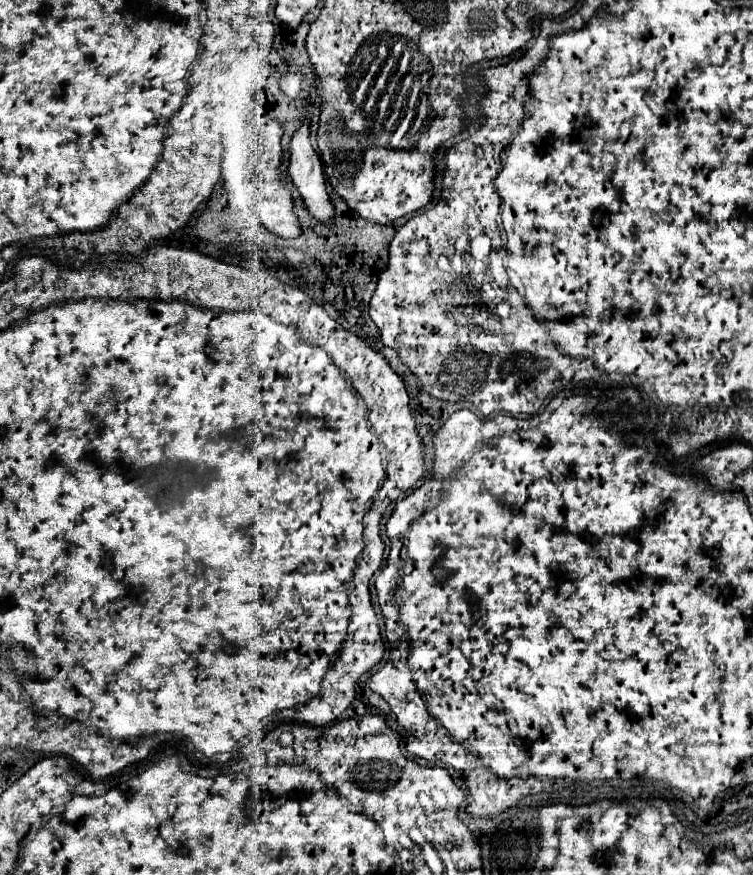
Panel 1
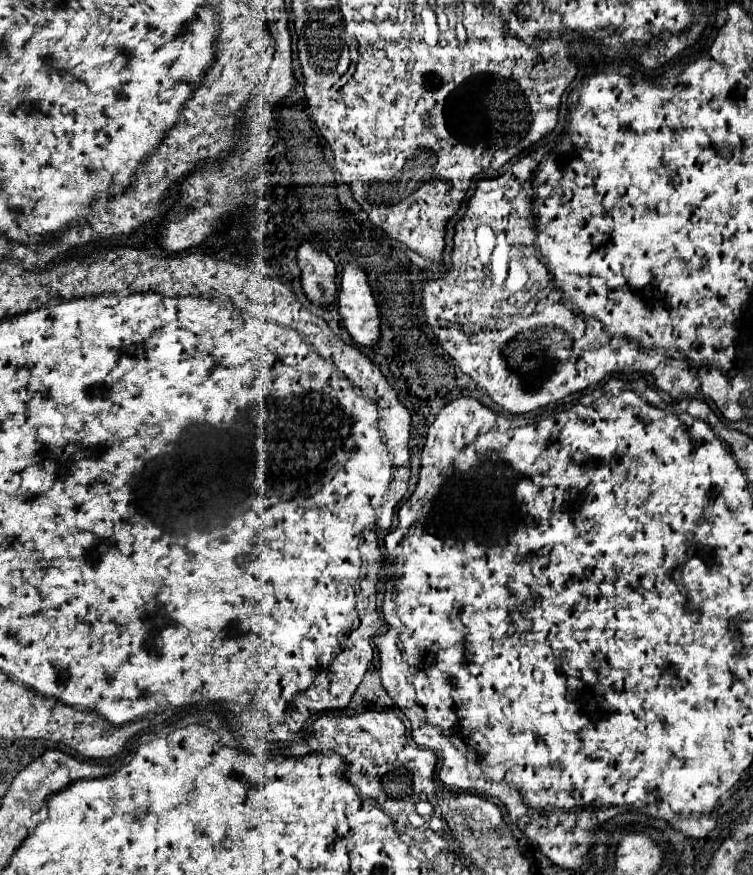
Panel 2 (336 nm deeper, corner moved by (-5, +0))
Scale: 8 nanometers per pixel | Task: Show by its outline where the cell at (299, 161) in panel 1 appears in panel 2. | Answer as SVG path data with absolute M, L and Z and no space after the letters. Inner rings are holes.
M347 264L341 274L339 312L343 316L345 328L349 330L357 346L361 348L377 346L381 338L379 310L367 284L367 274L353 264Z

